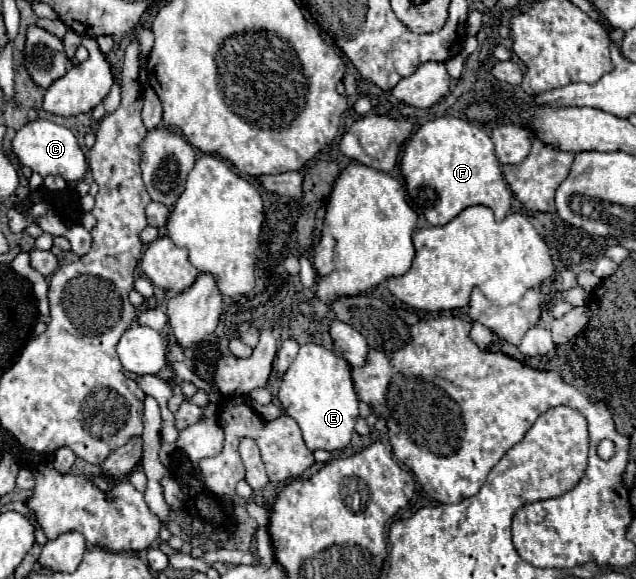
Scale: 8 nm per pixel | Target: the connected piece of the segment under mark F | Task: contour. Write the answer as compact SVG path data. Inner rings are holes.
M446 115L424 123L404 149L402 175L412 203L422 209L430 225L446 225L470 205L490 207L498 221L510 211L512 191L494 155L494 143L470 121Z

